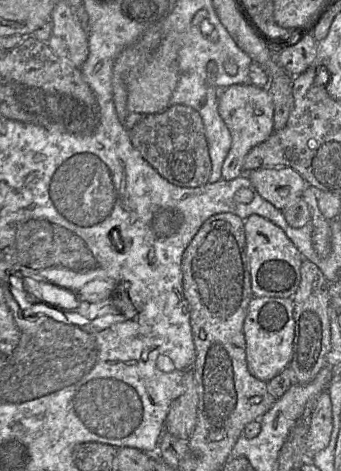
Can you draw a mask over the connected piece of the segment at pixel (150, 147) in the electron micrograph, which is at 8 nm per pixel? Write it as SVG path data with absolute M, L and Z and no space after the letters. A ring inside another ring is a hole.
M173 105L163 112L145 115L128 134L142 157L168 182L183 188L197 188L209 182L212 164L204 126L193 108Z

